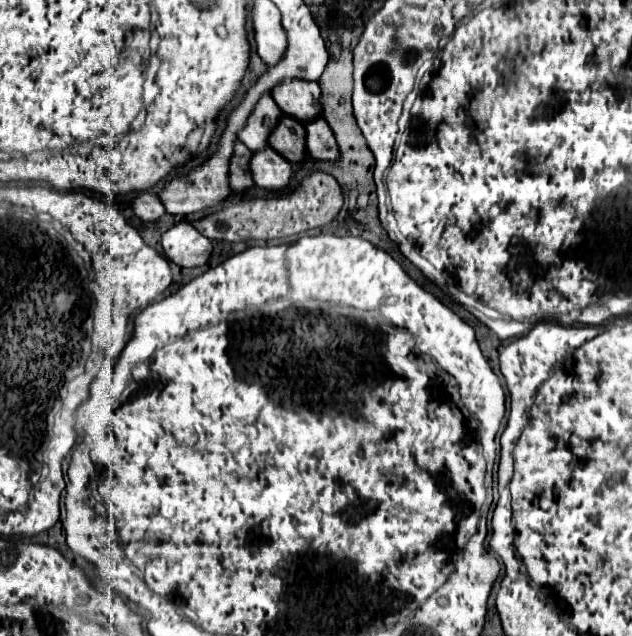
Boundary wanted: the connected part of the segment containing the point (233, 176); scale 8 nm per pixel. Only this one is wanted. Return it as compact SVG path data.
M241 140L233 142L233 156L229 160L229 186L233 190L247 190L253 186L249 168L247 168L247 160L249 160L249 148L245 148L245 144Z

